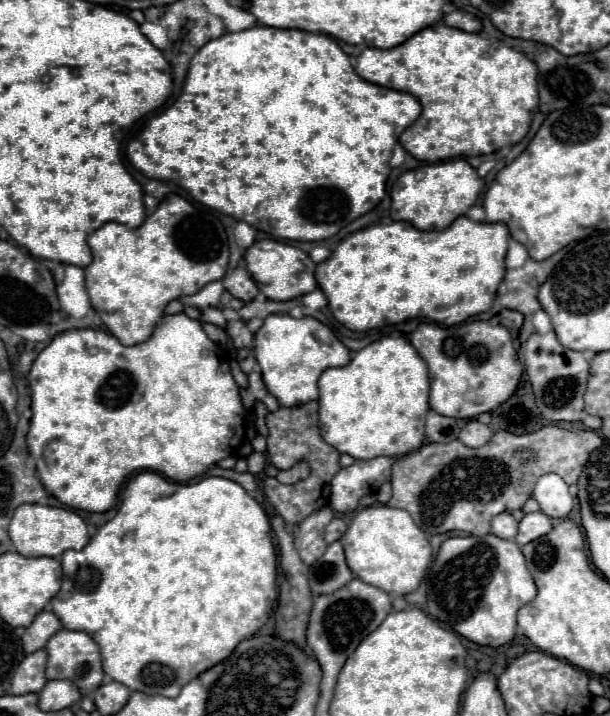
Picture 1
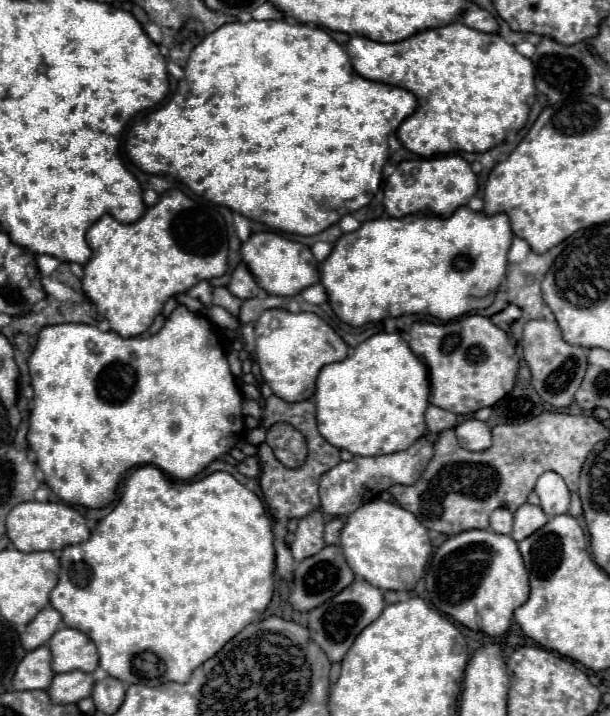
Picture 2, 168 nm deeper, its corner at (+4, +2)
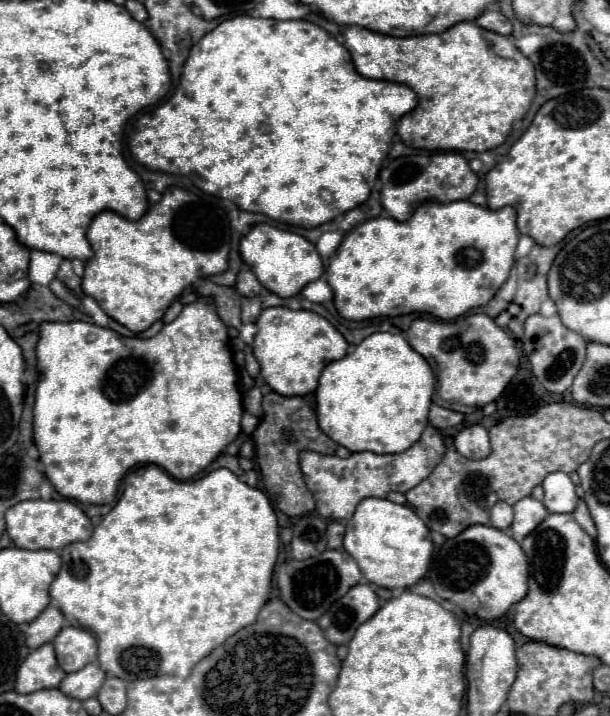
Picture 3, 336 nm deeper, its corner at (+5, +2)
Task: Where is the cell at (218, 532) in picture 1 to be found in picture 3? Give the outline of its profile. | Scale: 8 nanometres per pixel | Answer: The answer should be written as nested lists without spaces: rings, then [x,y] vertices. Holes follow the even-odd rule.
[[[143,465],[125,477],[125,489],[117,505],[103,517],[103,521],[95,527],[89,541],[83,543],[71,543],[63,549],[61,559],[63,567],[57,573],[55,581],[49,587],[49,595],[53,603],[61,609],[63,617],[73,627],[87,629],[95,635],[99,643],[99,665],[105,673],[115,675],[123,681],[135,681],[135,679],[149,679],[157,675],[173,675],[179,679],[185,679],[191,669],[205,659],[217,645],[221,645],[225,639],[229,639],[233,633],[241,631],[245,625],[251,625],[261,607],[269,601],[269,589],[271,589],[271,577],[273,567],[279,555],[279,527],[275,511],[267,499],[267,495],[255,487],[249,487],[247,483],[239,481],[237,475],[233,475],[229,469],[215,469],[205,477],[193,479],[193,481],[179,481],[173,479],[169,473],[165,473],[157,465]]]

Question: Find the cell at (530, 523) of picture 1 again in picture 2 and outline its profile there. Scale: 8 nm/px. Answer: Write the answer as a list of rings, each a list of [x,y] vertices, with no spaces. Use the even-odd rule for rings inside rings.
[[[524,503],[524,505],[514,513],[514,531],[512,531],[514,541],[526,539],[530,533],[534,533],[534,531],[540,529],[542,525],[546,525],[546,521],[548,521],[548,515],[546,515],[538,505]]]

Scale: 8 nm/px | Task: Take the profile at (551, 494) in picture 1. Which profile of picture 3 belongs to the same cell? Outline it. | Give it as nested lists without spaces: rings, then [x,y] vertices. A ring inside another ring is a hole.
[[[549,473],[543,479],[543,505],[549,513],[571,513],[577,505],[575,485],[567,473]]]

